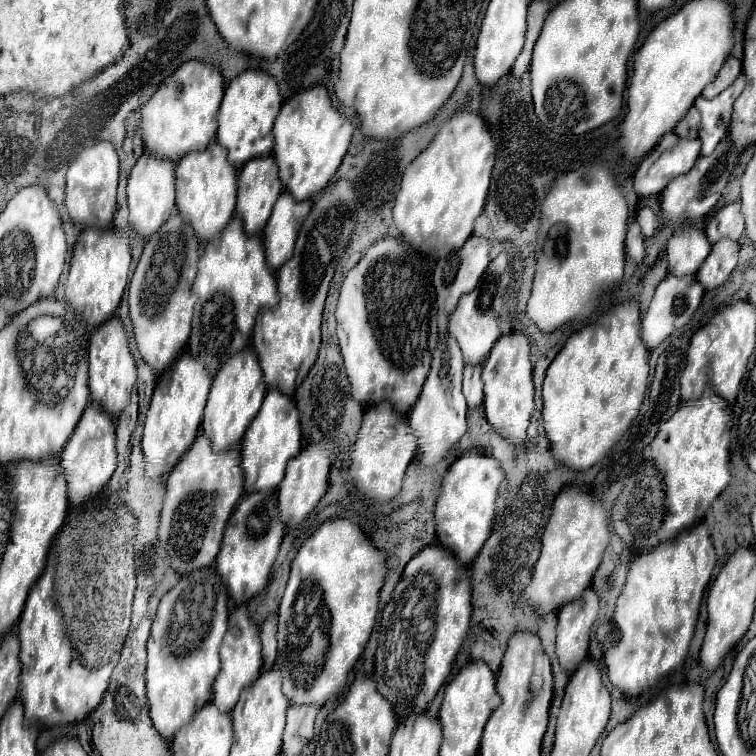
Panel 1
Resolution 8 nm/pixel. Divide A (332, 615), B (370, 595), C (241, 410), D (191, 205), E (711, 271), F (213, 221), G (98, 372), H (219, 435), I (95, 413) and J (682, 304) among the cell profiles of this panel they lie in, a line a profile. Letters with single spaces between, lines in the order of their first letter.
A B
C H
D F
E
G
I
J

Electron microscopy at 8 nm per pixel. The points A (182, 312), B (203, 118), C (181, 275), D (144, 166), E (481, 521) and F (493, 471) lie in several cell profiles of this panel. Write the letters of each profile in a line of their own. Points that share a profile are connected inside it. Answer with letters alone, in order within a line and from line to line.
A C
B
D
E F

